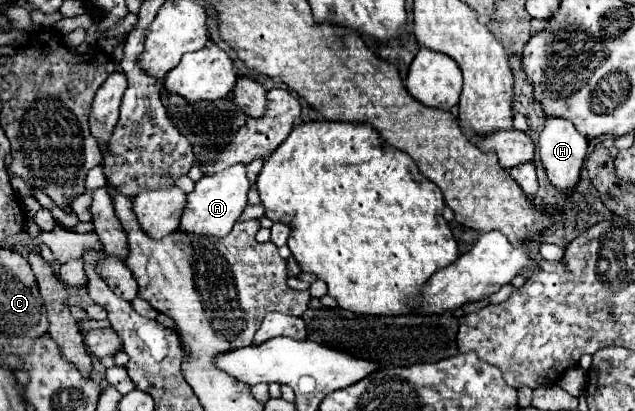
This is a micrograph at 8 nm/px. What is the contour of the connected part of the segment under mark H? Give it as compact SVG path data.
M546 118L544 130L540 134L540 158L542 164L546 168L546 176L552 182L552 186L558 192L572 192L574 186L580 180L580 170L586 158L586 148L588 148L588 140L578 134L578 130L574 128L572 122L562 120L562 118Z

